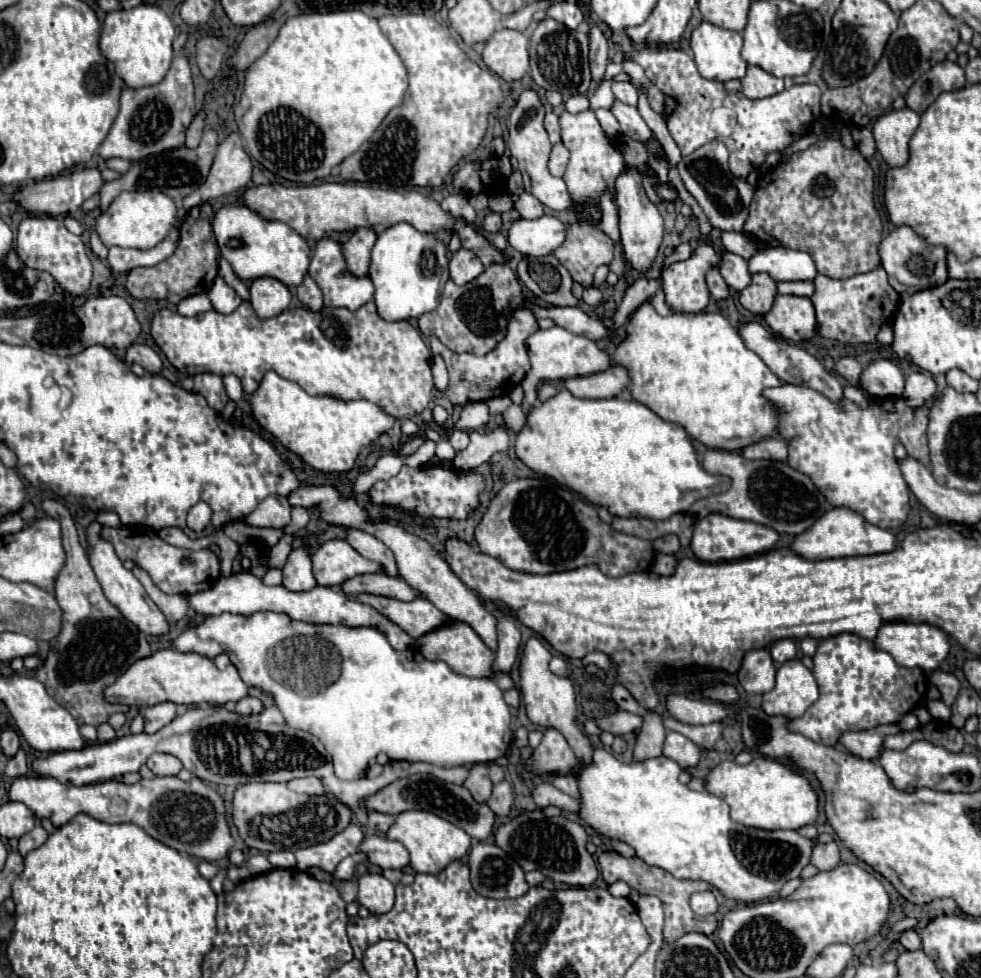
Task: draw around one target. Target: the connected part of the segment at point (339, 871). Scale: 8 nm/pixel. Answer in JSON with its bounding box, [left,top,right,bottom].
[333,852,367,880]

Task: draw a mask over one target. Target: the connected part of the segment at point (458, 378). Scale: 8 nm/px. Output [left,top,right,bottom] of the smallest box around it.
[429,308,539,406]

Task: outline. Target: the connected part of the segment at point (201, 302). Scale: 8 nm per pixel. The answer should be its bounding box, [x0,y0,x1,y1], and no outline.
[177,294,211,316]

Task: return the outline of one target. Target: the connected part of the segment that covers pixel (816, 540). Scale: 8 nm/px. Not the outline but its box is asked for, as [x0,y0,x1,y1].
[791,508,897,560]

